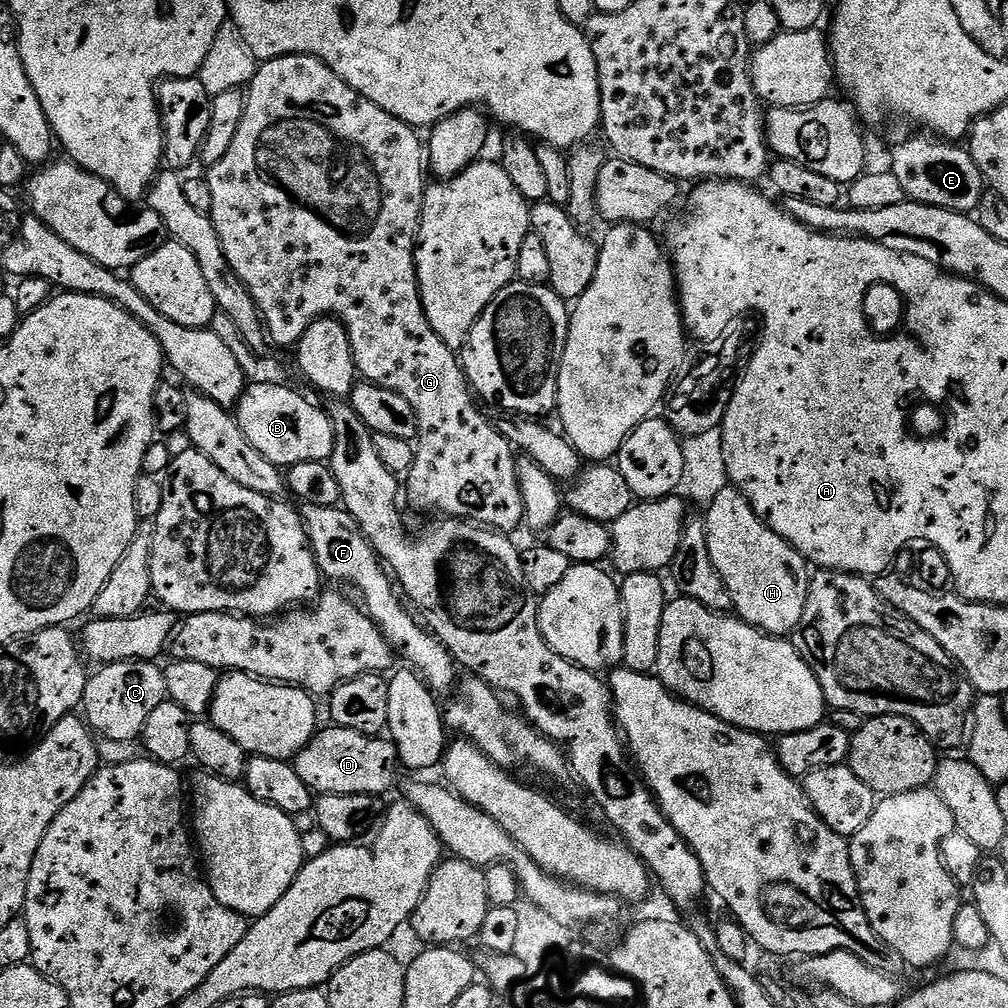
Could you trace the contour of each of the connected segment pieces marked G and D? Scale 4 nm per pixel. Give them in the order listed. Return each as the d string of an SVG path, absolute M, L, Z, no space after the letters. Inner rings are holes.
M279 56L273 60L265 60L257 67L252 83L247 85L242 122L226 150L226 158L207 169L210 198L214 202L210 213L212 225L214 230L218 230L222 250L226 250L226 262L230 262L234 274L238 274L238 278L254 298L264 321L267 339L271 343L273 340L278 347L291 349L299 344L309 324L321 318L337 316L348 331L357 373L367 383L402 394L402 398L406 398L406 402L414 406L418 418L418 436L414 441L416 461L406 473L406 504L408 500L409 506L420 512L436 512L432 514L470 520L495 531L512 534L516 527L524 524L524 503L516 473L517 453L506 437L496 429L495 423L480 413L481 405L470 391L468 378L464 375L457 353L448 348L442 338L438 338L422 306L420 284L416 280L416 238L420 231L420 207L424 204L426 187L426 148L421 137L419 140L416 136L419 136L417 129L412 125L394 118L389 112L382 110L382 106L374 106L370 98L355 92L342 78L338 78L338 74L334 74L334 70L330 70L330 66L326 66L318 58Z
M321 727L309 744L294 757L294 767L298 778L302 778L302 782L306 782L309 790L320 796L374 796L377 798L383 797L383 792L390 791L392 783L396 780L396 768L398 769L396 746L391 739L385 738L383 735L358 734L358 730L327 727Z

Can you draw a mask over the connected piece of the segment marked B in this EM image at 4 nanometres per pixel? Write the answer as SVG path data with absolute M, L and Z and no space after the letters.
M252 384L245 387L240 395L239 404L235 405L236 421L242 426L242 434L250 438L250 446L258 450L270 462L282 470L293 468L298 462L331 461L336 431L332 417L316 404L311 404L306 397L294 389L282 384Z

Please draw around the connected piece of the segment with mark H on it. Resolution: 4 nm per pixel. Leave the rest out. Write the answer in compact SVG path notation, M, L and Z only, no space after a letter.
M724 488L707 505L706 511L704 525L708 531L710 558L722 574L735 615L768 636L784 638L795 633L808 597L810 565L804 555L774 534L737 488Z

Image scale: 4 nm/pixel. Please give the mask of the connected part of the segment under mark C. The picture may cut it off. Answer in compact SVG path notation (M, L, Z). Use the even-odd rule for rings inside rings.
M123 660L93 671L84 691L82 716L93 733L105 740L135 741L143 733L146 718L168 699L164 668L150 660Z

